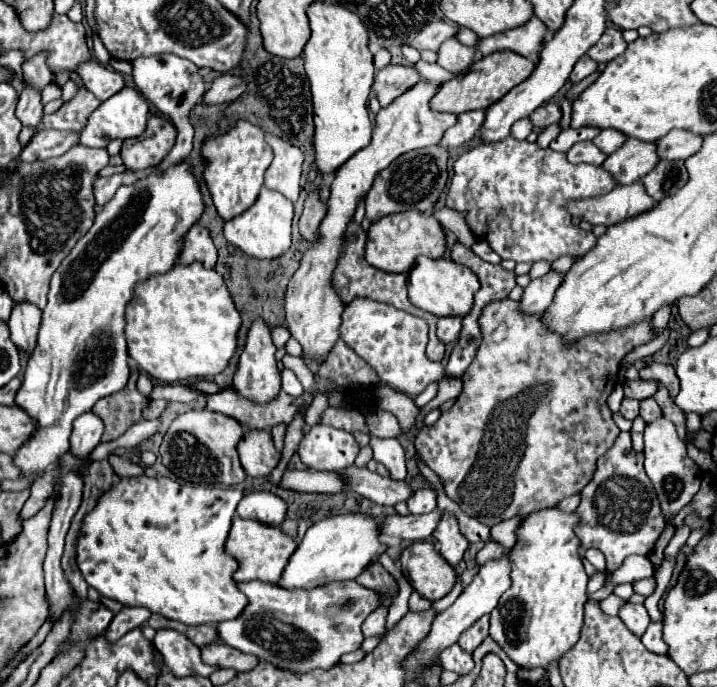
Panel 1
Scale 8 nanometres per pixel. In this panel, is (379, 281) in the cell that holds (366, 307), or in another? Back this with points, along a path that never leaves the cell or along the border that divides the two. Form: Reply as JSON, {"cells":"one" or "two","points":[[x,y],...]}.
{"cells":"two","points":[[345,305],[349,304],[354,298],[368,297],[372,298],[372,300],[392,304],[398,310],[403,310],[408,312],[408,314],[422,318]]}

